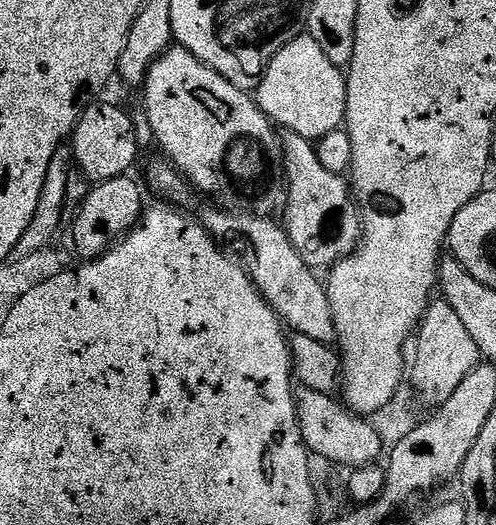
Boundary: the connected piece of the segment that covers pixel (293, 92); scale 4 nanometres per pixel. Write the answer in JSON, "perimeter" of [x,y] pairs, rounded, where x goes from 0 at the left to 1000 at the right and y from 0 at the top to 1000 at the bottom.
{"perimeter":[[[615,61],[603,65],[593,78],[577,84],[577,91],[569,91],[548,109],[512,185],[524,198],[524,210],[536,223],[548,227],[567,250],[599,255],[623,267],[643,267],[696,238],[702,150],[696,135],[683,126],[665,122],[657,99],[649,99],[647,88]]]}

